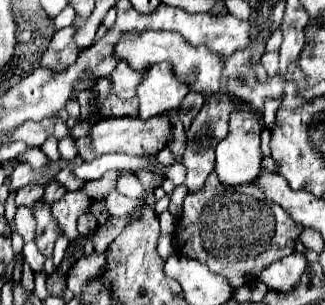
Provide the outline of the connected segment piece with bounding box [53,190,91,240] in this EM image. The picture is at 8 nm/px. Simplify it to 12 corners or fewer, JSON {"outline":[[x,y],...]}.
{"outline":[[83,190],[53,202],[53,216],[69,240],[91,200]]}

